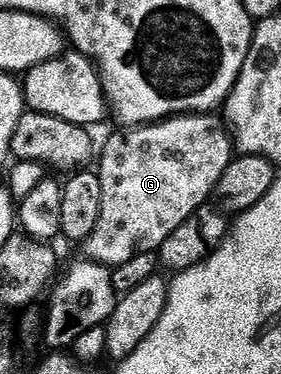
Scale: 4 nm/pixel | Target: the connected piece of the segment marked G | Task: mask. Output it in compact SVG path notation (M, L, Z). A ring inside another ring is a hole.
M182 114L179 116L170 116L167 120L158 120L151 124L143 124L140 126L129 126L125 132L117 132L105 144L105 149L100 149L99 160L101 156L101 168L99 167L99 175L101 185L103 186L103 210L99 214L99 223L95 226L95 230L91 230L91 238L83 241L85 248L84 255L88 259L94 260L96 264L103 264L106 268L114 270L121 264L132 260L133 256L143 255L145 253L156 253L163 242L167 242L167 238L173 231L179 230L179 226L183 226L183 222L187 222L187 218L191 218L191 214L195 214L195 210L206 207L210 203L214 190L219 186L219 178L223 178L223 174L227 170L227 166L235 158L235 141L222 117L217 114Z

